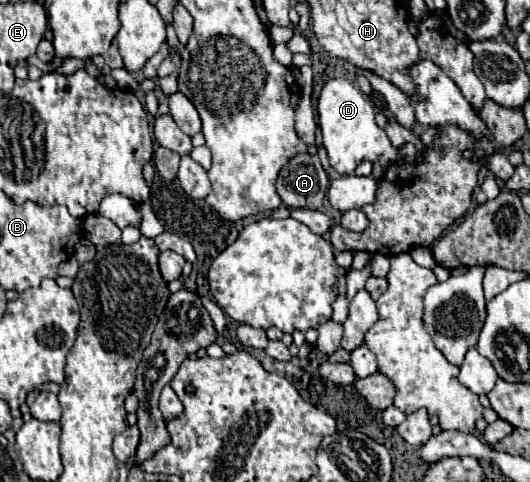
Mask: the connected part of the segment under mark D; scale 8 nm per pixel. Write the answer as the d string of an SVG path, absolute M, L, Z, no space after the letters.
M329 79L321 95L317 99L317 115L319 115L319 127L323 133L323 147L327 149L329 163L339 175L353 175L355 167L361 161L379 163L383 169L393 165L395 159L395 147L391 145L387 133L377 127L375 123L375 105L369 97L361 93L351 81L347 79Z

